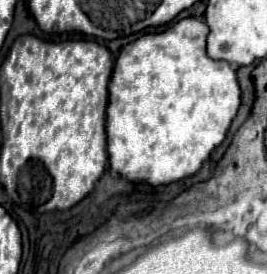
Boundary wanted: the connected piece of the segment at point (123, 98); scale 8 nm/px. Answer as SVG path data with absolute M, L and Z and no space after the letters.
M190 17L162 33L144 35L120 51L108 87L106 109L108 159L110 167L120 177L152 187L170 185L198 173L210 153L226 139L230 123L240 107L240 87L232 65L206 55L206 37L208 25Z

